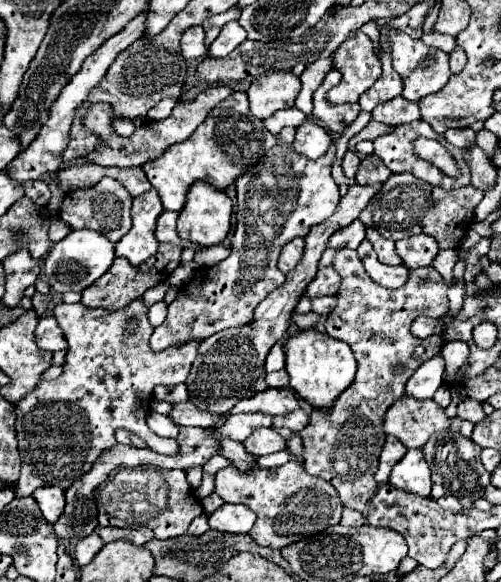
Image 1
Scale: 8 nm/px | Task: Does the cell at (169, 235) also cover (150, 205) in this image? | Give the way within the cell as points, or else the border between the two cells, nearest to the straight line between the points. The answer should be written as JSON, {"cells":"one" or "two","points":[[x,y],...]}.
{"cells":"two","points":[[159,243],[155,235],[156,222],[158,216],[160,216],[160,214],[165,209]]}

